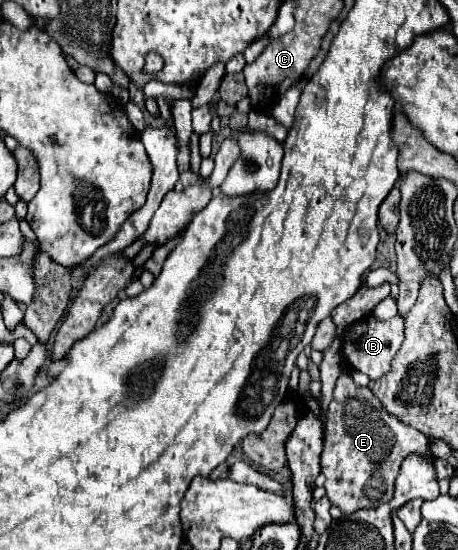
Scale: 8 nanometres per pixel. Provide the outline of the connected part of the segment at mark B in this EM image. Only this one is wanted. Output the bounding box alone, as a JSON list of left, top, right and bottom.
[343,317,403,379]

